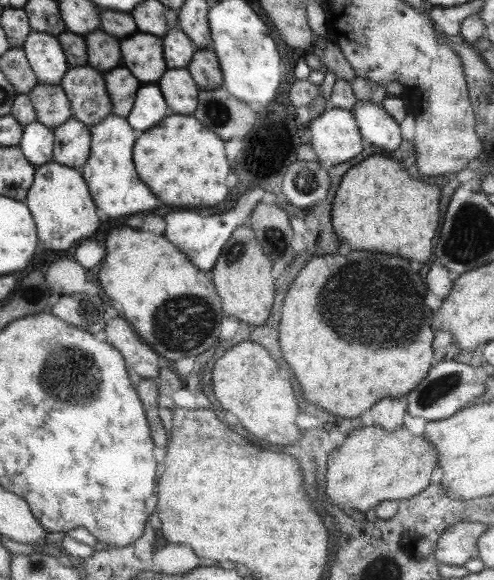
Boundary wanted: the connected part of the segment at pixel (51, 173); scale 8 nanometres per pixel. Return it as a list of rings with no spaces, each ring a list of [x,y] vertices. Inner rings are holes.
[[[53,161],[34,168],[25,205],[33,209],[33,221],[37,221],[37,237],[41,237],[43,245],[53,251],[65,251],[77,239],[91,237],[99,227],[99,219],[95,215],[95,205],[87,193],[87,182],[79,170]]]

